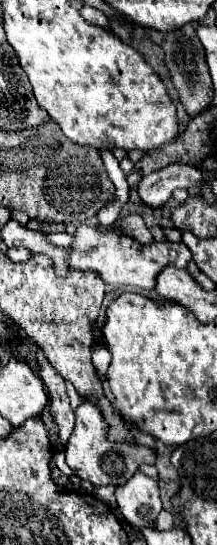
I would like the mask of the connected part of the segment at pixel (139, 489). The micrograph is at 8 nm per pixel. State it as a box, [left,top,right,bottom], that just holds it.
[116,472,162,528]

